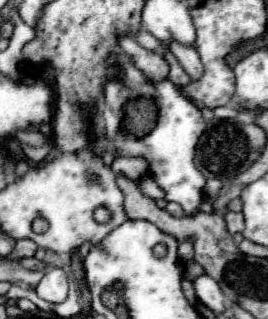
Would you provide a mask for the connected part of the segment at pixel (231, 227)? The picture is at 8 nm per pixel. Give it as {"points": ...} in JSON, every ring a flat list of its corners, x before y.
{"points":[[226,212,224,220,228,224,228,232,230,234,236,234,236,232,244,230,244,216,242,216,242,212]]}

